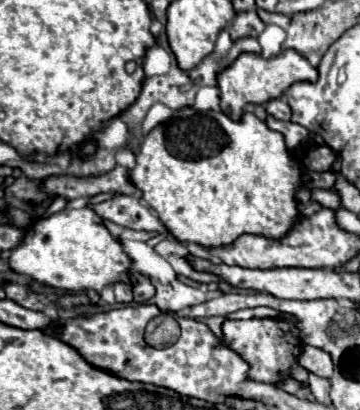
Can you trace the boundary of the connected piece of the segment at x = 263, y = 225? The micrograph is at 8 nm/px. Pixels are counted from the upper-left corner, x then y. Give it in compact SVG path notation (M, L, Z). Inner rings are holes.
M187 106L187 108L181 108L181 110L173 112L173 116L171 116L167 122L155 126L155 128L143 138L143 142L141 142L137 154L135 154L135 166L129 170L129 180L135 184L135 188L141 190L143 200L157 212L159 220L167 226L167 230L169 230L173 236L177 236L179 240L195 242L195 244L199 244L199 246L207 246L207 248L209 248L209 246L229 244L229 242L233 242L233 238L237 238L237 236L241 236L241 234L261 234L261 236L267 236L267 238L281 238L281 234L285 234L285 232L297 222L297 218L295 218L295 216L297 216L297 204L295 204L295 200L293 200L295 190L301 188L301 186L307 186L307 188L325 188L325 190L333 188L335 178L337 178L341 169L341 160L339 157L333 163L333 168L335 168L336 171L321 172L321 174L319 174L319 172L307 172L297 160L293 160L293 158L289 156L287 146L285 146L285 138L283 138L279 132L269 130L269 128L265 126L265 122L259 120L259 118L257 118L253 112L249 112L249 110L243 112L241 120L231 120L231 118L229 118L227 114L223 114L223 112L213 112L213 110L209 110L209 112L199 112L199 110L195 110L193 106Z

